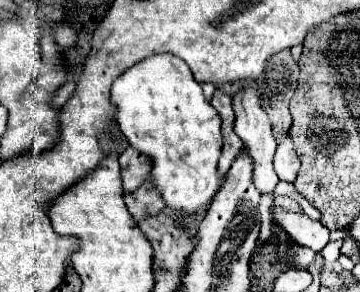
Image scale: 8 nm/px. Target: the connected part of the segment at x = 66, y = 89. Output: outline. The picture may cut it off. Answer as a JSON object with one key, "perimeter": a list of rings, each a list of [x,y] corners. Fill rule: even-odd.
{"perimeter":[[[65,82],[53,96],[51,96],[51,106],[61,106],[61,104],[65,104],[67,100],[69,100],[69,96],[73,94],[73,90],[75,90],[75,82]]]}

